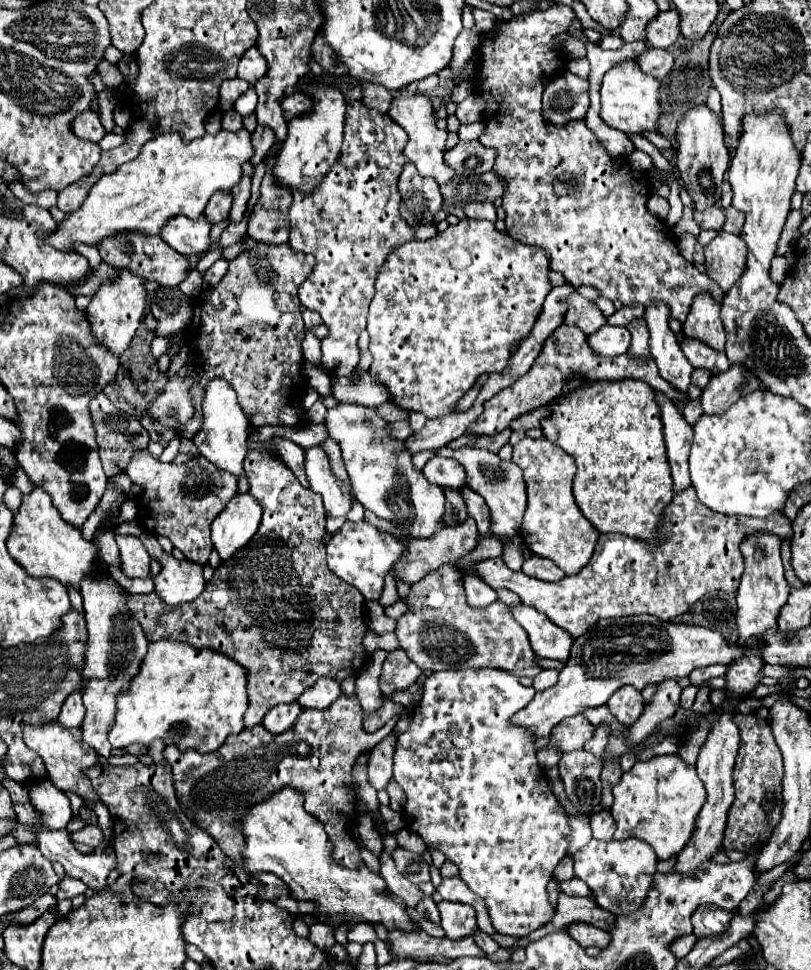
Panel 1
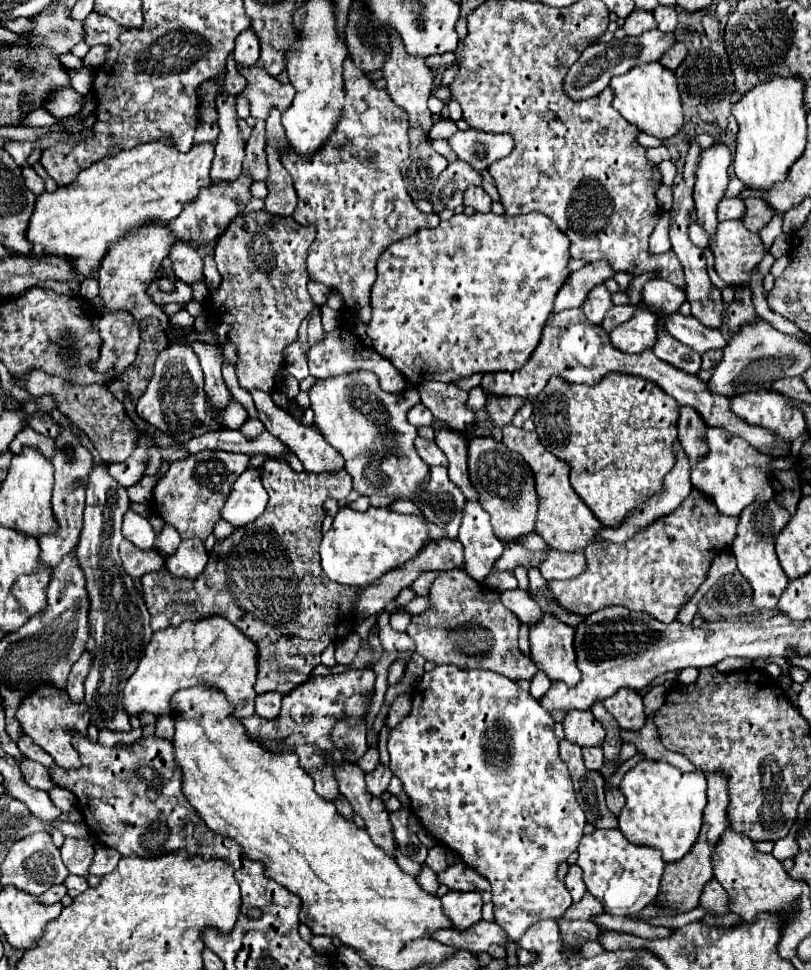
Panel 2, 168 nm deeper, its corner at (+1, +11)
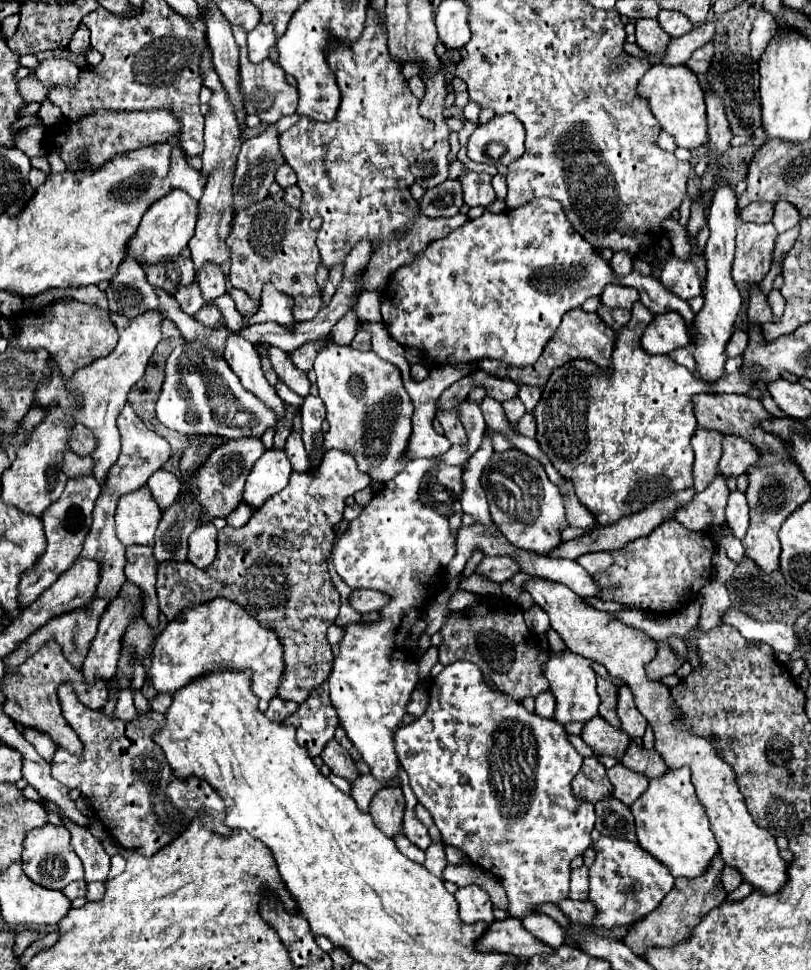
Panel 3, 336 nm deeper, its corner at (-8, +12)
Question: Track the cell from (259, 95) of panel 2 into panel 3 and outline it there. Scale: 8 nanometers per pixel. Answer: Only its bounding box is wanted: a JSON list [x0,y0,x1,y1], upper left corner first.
[239,48,297,122]

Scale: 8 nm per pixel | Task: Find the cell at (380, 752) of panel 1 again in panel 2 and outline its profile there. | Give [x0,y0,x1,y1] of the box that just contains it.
[366,763,392,799]

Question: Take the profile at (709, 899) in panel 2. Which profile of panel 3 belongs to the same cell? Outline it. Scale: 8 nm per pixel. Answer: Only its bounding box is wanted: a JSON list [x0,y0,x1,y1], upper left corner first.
[721,866,743,892]

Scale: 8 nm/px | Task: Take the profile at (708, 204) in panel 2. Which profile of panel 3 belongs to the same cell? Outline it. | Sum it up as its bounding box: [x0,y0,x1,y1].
[693,182,741,382]

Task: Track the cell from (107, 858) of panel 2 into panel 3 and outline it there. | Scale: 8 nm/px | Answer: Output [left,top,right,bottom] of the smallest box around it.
[23,824,83,890]

